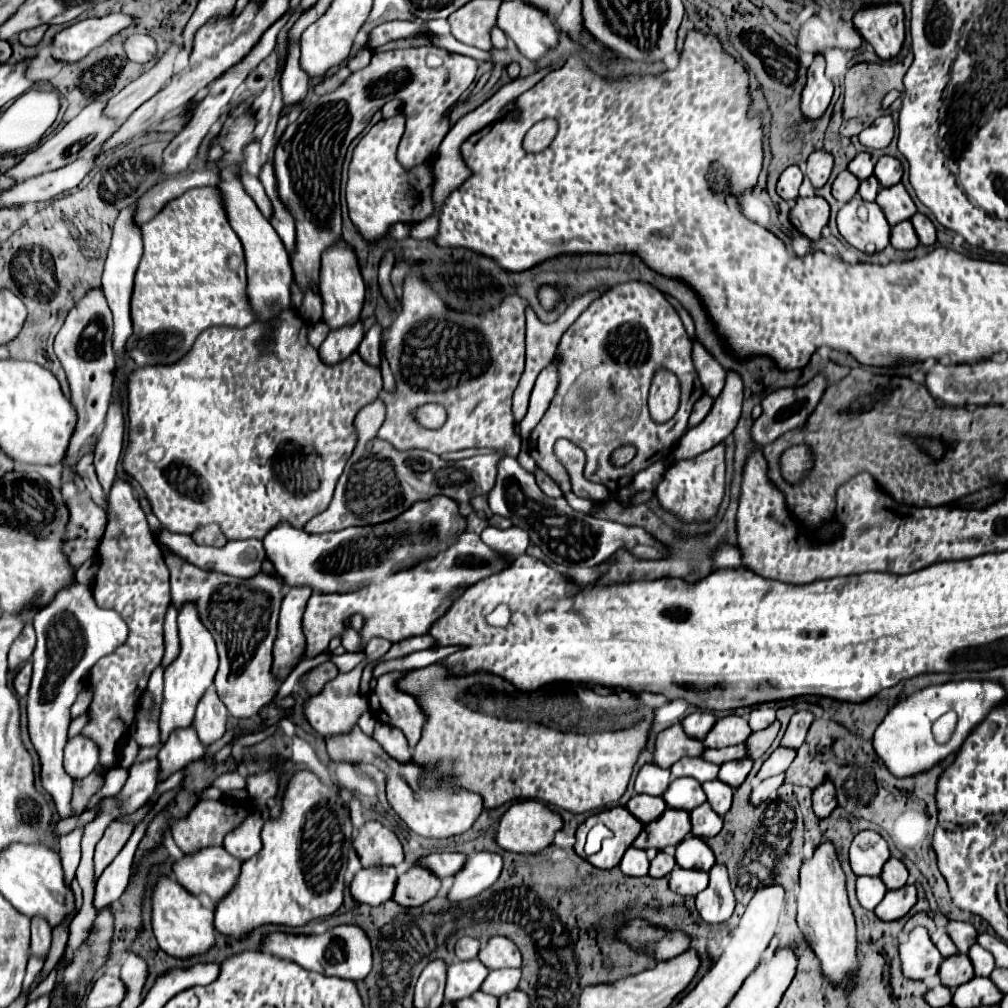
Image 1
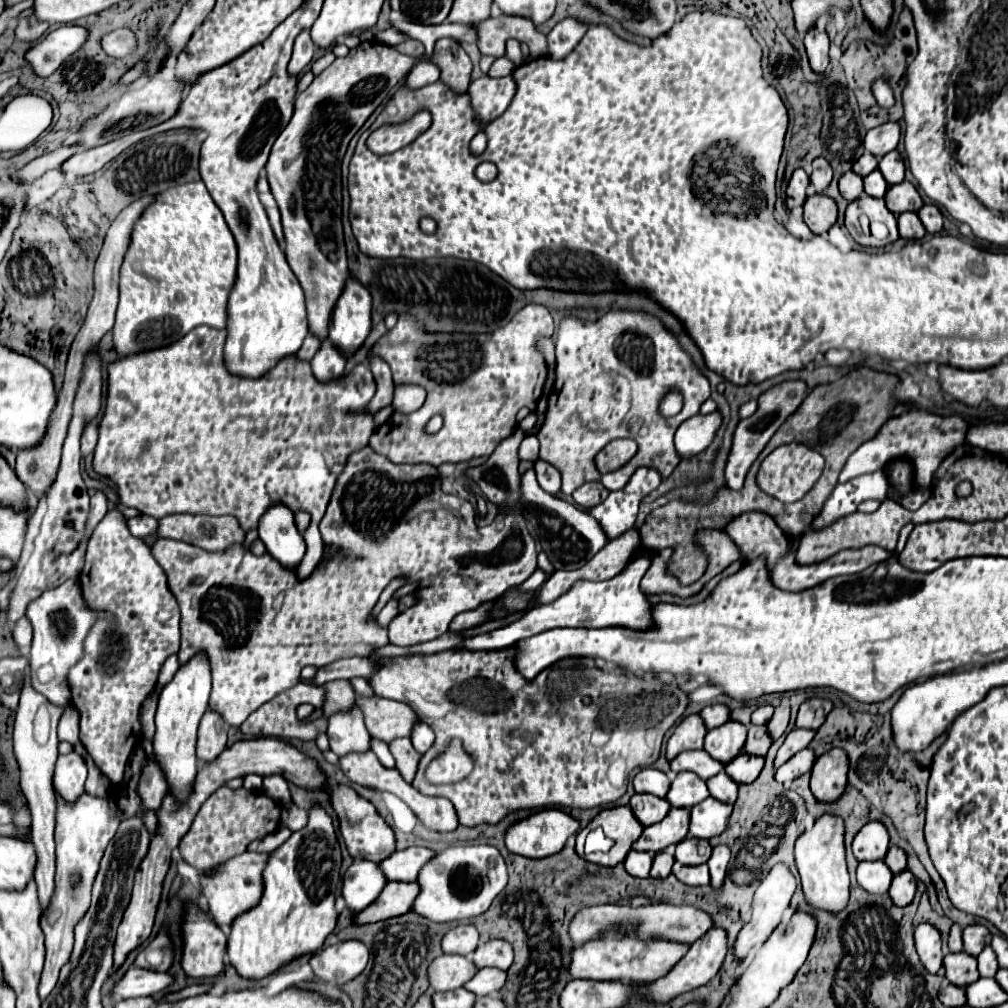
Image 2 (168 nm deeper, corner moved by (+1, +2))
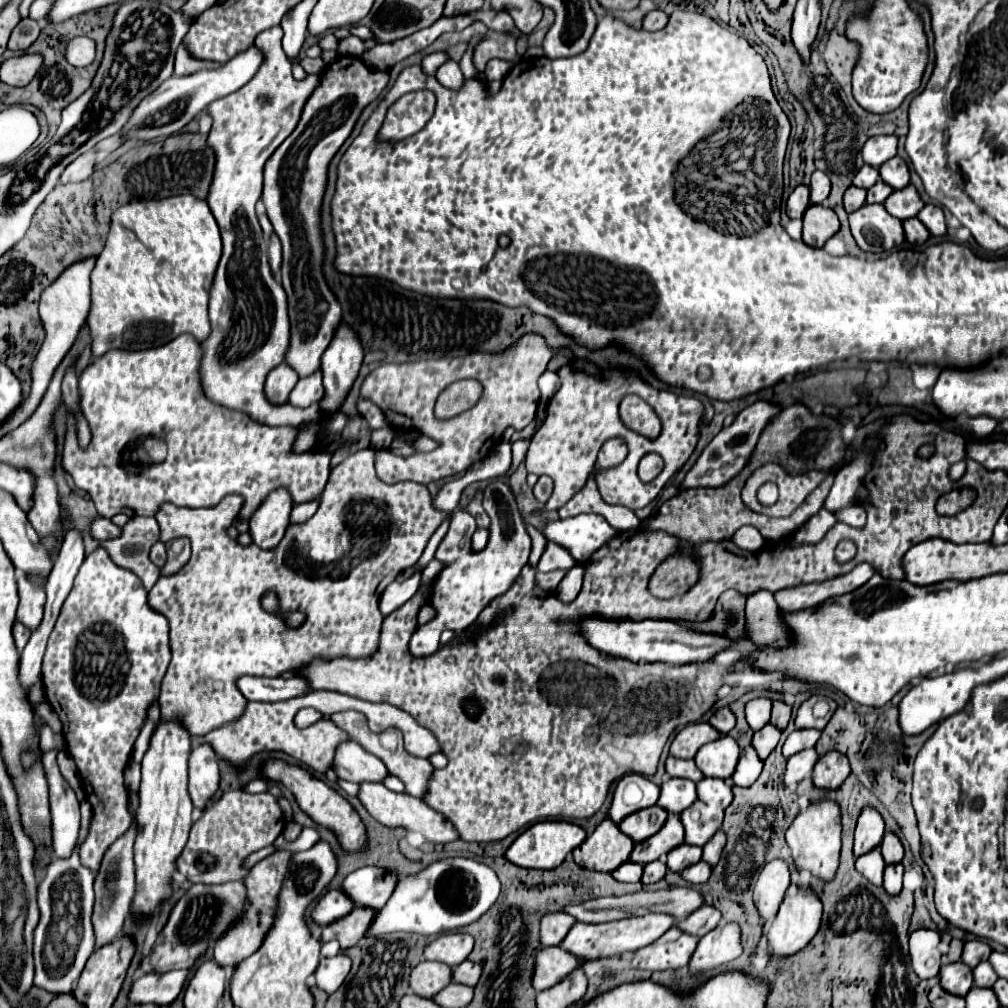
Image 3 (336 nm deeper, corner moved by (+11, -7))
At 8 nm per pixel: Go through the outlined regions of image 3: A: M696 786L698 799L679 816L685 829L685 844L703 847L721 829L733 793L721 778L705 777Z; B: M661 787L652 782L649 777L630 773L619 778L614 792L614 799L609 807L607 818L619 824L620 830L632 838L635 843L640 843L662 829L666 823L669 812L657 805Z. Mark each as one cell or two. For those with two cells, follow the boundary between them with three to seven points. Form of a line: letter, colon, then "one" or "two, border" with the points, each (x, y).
A: two, border (697, 800), (699, 799), (712, 806), (724, 809)
B: two, border (656, 805), (632, 811), (619, 823)

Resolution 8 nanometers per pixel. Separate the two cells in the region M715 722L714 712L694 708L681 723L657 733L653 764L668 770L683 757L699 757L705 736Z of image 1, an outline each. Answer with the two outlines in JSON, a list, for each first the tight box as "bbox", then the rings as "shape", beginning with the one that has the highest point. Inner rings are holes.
[{"bbox":[681,709,716,741],"shape":[[[693,709],[687,717],[681,721],[683,732],[693,739],[704,741],[709,730],[715,725],[716,716],[714,712]]]},{"bbox":[653,722,704,770],"shape":[[[680,722],[657,733],[654,744],[653,764],[667,770],[683,757],[699,757],[704,748],[703,741],[683,732]]]}]

